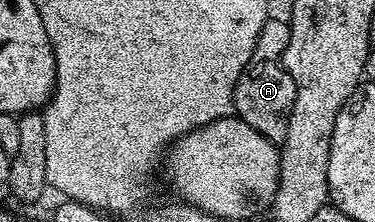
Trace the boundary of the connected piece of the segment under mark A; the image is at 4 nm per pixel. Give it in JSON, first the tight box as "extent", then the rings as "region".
{"extent":[233,18,296,145],"region":[[[267,18],[264,29],[256,41],[256,49],[252,49],[248,65],[234,90],[233,114],[252,125],[256,133],[268,137],[268,141],[276,145],[282,144],[284,137],[288,137],[288,121],[292,105],[296,101],[296,85],[282,60],[288,49],[289,40],[289,22],[285,18]]]}

